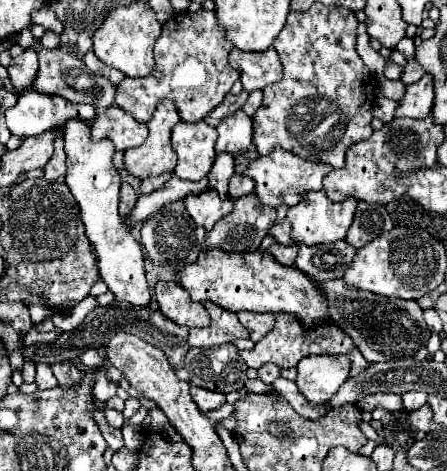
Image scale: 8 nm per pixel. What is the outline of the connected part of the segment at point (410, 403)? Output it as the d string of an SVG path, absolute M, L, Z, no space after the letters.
M409 391L407 395L403 395L403 411L407 411L407 413L417 411L425 403L427 403L427 395L423 395L421 391Z

